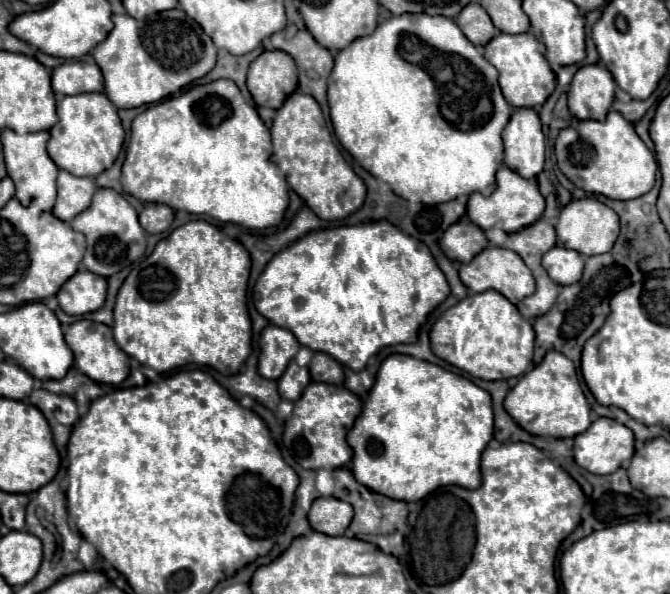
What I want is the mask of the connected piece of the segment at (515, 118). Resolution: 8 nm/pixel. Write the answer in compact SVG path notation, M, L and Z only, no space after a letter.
M515 109L503 129L505 165L525 179L533 179L545 165L545 135L535 109Z

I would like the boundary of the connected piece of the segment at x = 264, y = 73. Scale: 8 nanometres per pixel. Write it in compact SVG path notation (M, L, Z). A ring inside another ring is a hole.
M263 51L249 67L247 87L259 107L279 109L297 89L297 65L285 51Z

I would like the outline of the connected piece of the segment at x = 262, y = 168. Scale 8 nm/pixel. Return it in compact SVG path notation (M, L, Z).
M217 79L207 85L193 85L181 95L147 107L133 119L121 185L125 193L139 201L163 203L171 209L209 215L217 221L237 223L247 229L265 229L279 225L289 207L287 175L271 161L271 155L271 133L261 121L257 109L243 99L233 81Z

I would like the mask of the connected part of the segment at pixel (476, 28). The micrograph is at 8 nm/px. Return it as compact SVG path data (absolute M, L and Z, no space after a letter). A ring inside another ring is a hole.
M469 3L455 17L455 23L475 47L483 47L495 37L495 27L491 23L491 17L479 3Z

